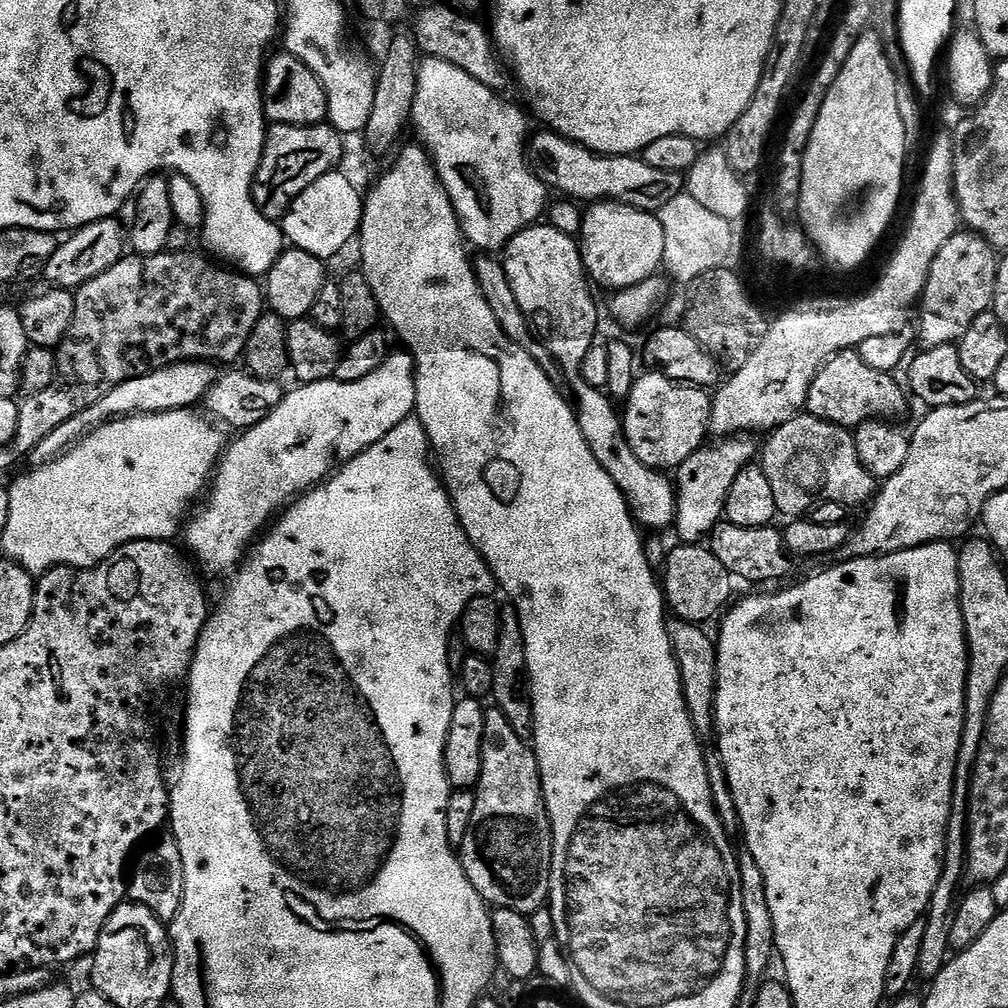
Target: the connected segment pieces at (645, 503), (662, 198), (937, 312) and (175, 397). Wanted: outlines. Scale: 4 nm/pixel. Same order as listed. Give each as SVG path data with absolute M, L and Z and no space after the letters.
M537 222L508 243L502 252L502 263L506 278L510 278L514 298L518 298L518 306L522 306L522 314L526 314L536 339L546 346L548 353L560 365L563 379L568 379L576 395L576 421L586 446L590 446L594 458L598 458L598 466L614 478L618 490L628 500L637 525L645 529L671 529L676 519L675 483L669 477L667 480L663 471L648 468L634 458L634 450L630 450L626 442L624 426L618 419L618 408L612 397L580 377L582 358L586 358L587 352L598 340L596 327L600 324L600 312L592 297L588 273L584 271L584 257L580 254L579 243L551 224Z
M540 130L537 135L535 133L526 145L526 155L528 163L533 166L536 174L549 189L553 191L559 189L563 197L576 202L585 202L584 200L588 200L587 202L610 201L630 207L635 211L658 212L670 200L683 193L686 186L685 177L681 173L658 170L657 167L650 166L638 156L601 156L551 130Z
M957 230L938 250L930 266L924 295L918 301L920 321L916 324L916 340L921 349L956 344L978 318L989 311L994 298L998 274L998 252L987 240L971 230Z
M179 360L176 364L162 366L153 372L142 374L138 378L130 378L130 382L122 382L122 386L114 386L110 394L102 394L94 406L82 410L82 414L74 414L74 418L62 422L26 458L32 466L49 464L58 456L63 456L68 449L79 444L88 433L109 420L118 420L122 416L145 416L146 414L158 414L159 412L182 412L195 409L204 399L204 395L210 390L210 386L216 381L218 368L215 363L206 360Z

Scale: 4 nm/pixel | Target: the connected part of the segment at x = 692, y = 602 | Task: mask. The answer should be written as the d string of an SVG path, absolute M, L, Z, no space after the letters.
M677 543L675 547L673 552L671 549L667 553L662 565L662 571L664 571L662 587L667 611L675 619L701 626L707 625L707 620L715 621L729 607L733 599L734 577L730 574L730 570L726 570L726 566L722 566L722 562L718 562L711 547L704 544L682 543Z

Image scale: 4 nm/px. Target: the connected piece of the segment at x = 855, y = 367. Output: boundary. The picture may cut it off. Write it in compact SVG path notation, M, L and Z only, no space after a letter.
M848 348L845 352L834 354L817 370L808 391L807 415L817 416L827 424L836 424L849 430L859 428L867 420L899 421L899 416L908 408L909 397L902 384L900 389L896 378L890 372L870 370L856 349Z

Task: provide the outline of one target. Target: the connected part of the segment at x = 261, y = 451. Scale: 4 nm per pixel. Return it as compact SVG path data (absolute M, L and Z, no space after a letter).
M389 351L382 366L366 374L366 378L358 378L358 382L342 382L333 378L313 384L300 384L293 392L285 391L282 402L270 415L262 418L262 422L253 428L243 429L237 435L240 437L225 447L206 492L208 501L187 517L182 528L182 537L188 543L187 551L204 563L210 575L235 573L254 541L269 527L277 513L287 508L301 494L323 484L333 472L374 446L374 442L386 438L394 426L415 413L416 363L411 352L399 351Z

